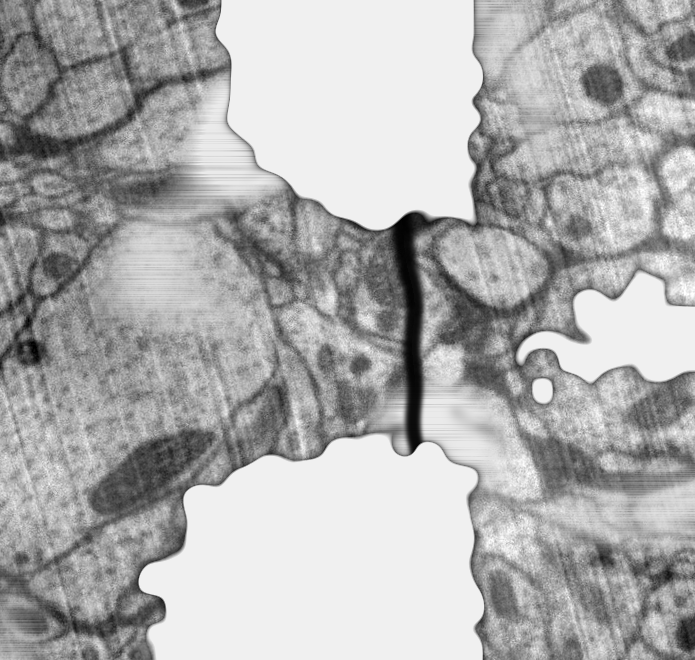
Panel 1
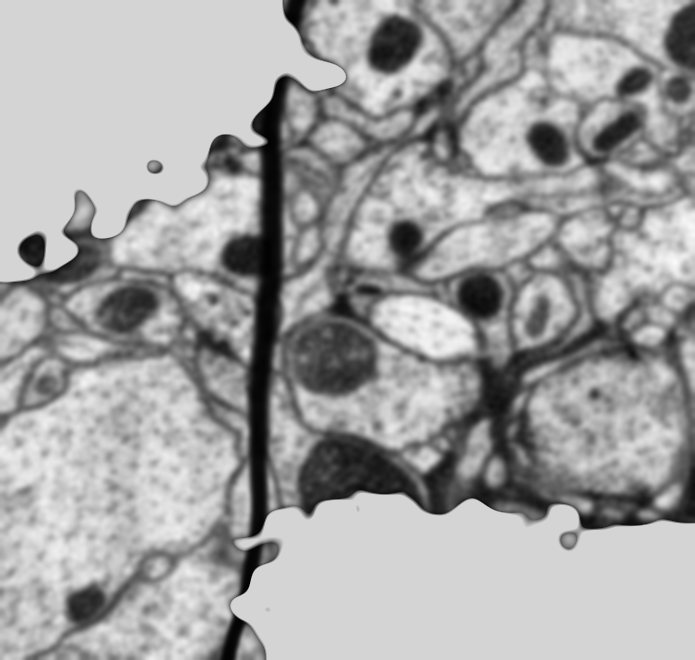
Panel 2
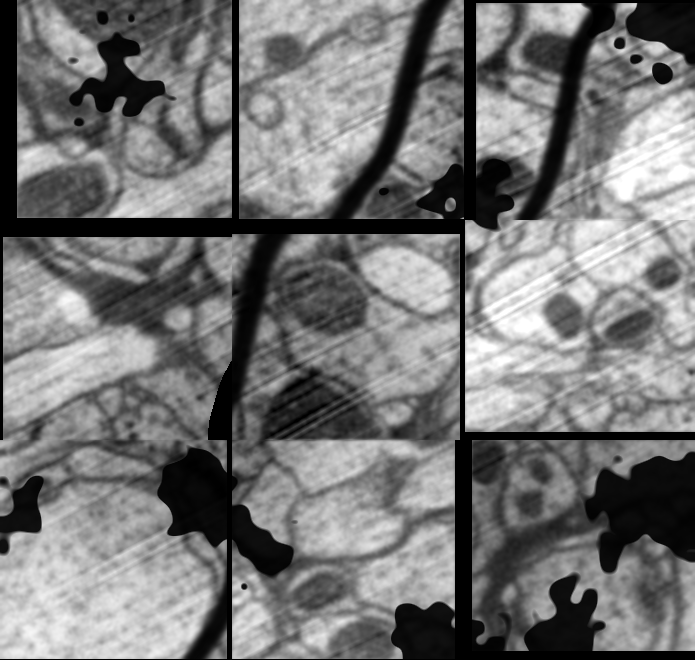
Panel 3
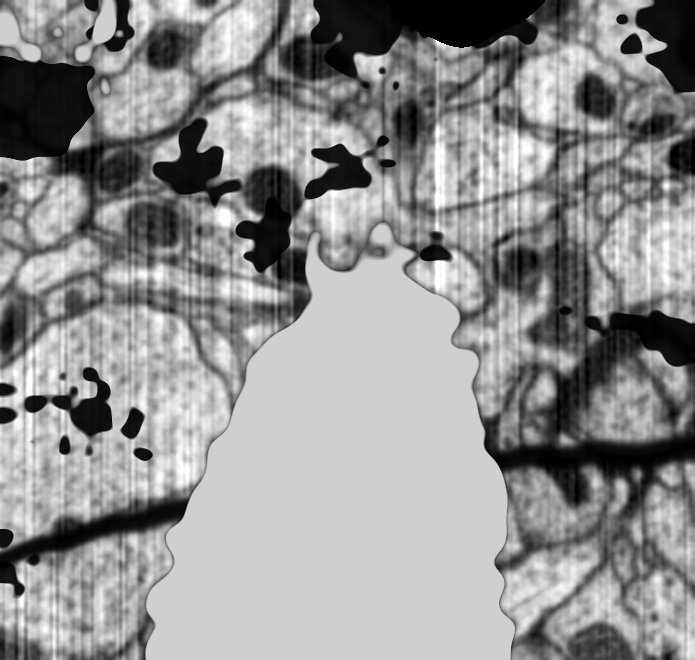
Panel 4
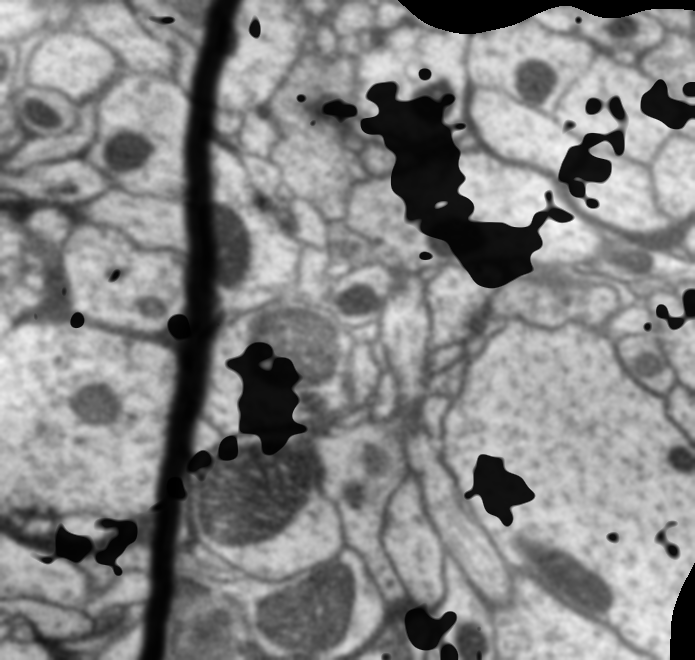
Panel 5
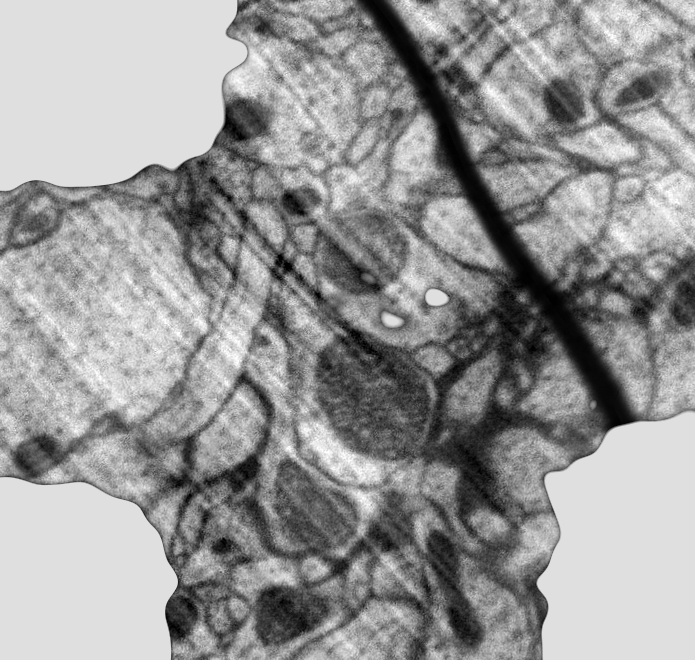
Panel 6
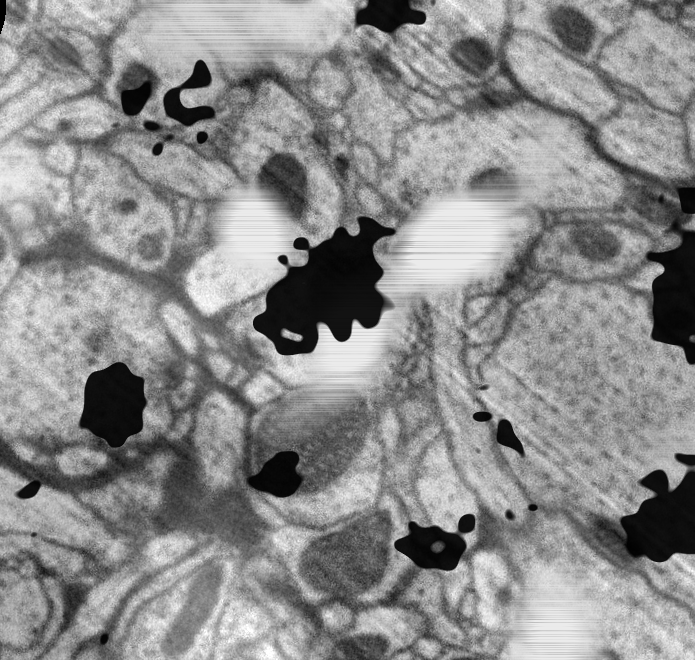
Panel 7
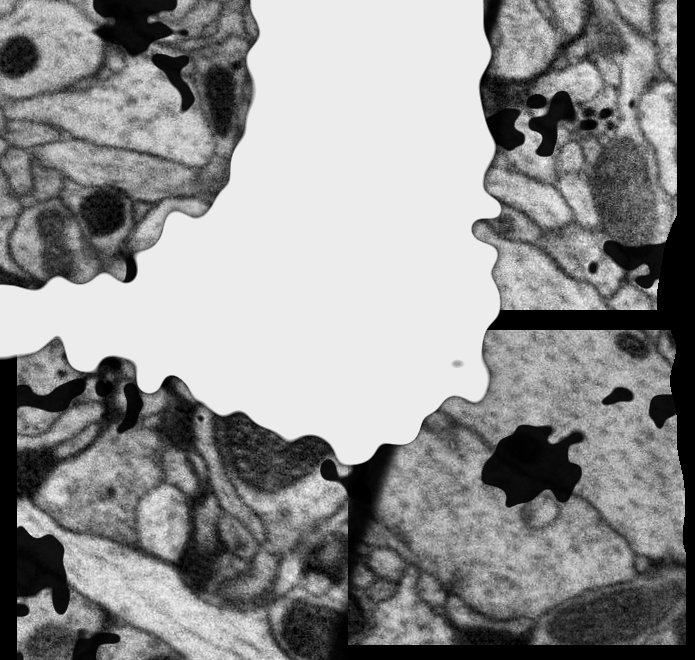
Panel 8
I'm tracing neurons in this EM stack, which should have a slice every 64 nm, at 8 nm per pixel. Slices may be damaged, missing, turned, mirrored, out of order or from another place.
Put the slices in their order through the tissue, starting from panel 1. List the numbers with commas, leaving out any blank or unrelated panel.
1, 5, 7, 6, 2, 3, 8, 4

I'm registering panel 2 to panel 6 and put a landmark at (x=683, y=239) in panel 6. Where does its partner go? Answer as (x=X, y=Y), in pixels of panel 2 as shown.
(x=691, y=265)

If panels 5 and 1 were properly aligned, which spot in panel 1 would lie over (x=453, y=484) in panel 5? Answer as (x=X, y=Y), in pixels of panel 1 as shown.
(x=263, y=392)

